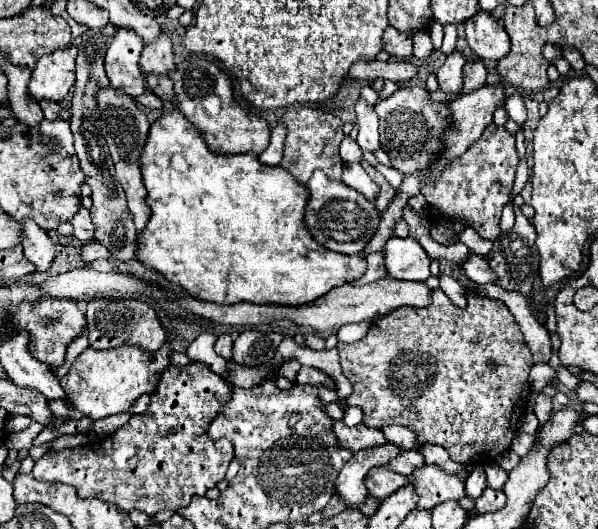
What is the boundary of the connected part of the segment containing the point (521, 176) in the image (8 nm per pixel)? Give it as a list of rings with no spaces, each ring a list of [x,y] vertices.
[[[524,156],[523,158],[520,159],[517,167],[515,182],[511,192],[512,197],[519,195],[525,183],[528,181],[528,178],[529,178],[529,170],[527,165],[527,159]]]

